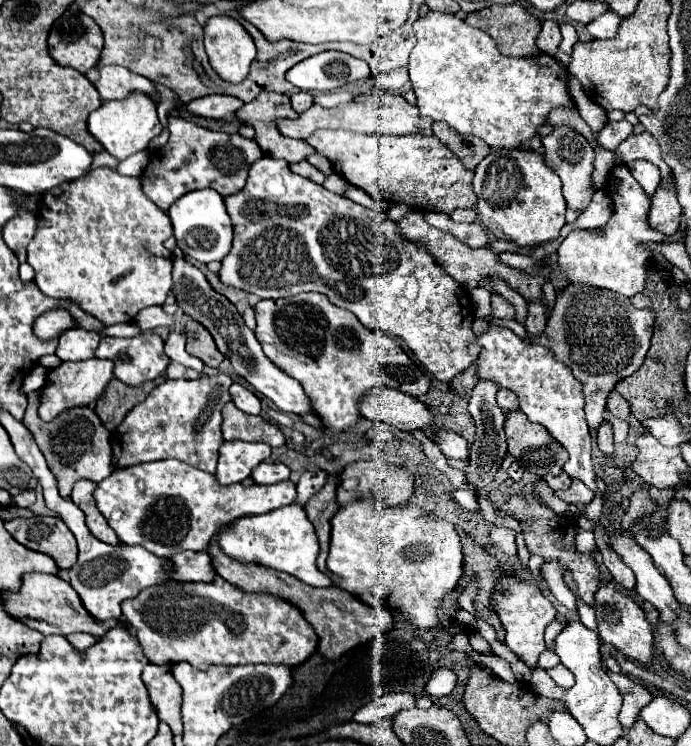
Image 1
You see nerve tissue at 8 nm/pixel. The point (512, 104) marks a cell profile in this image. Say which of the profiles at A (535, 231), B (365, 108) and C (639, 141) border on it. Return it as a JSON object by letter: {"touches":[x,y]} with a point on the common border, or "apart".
{"A":{"touches":[505,147]},"B":{"touches":[422,114]},"C":"apart"}

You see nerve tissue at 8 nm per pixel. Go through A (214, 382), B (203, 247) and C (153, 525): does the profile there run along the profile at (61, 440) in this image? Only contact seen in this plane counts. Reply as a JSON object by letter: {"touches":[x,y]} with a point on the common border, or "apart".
{"A":{"touches":[111,450]},"B":"apart","C":{"touches":[106,476]}}

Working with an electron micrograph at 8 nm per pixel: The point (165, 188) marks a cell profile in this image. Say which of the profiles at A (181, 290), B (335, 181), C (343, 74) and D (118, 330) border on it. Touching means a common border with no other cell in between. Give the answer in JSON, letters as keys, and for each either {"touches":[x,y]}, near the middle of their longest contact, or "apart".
{"A":"apart","B":"apart","C":"apart","D":"apart"}

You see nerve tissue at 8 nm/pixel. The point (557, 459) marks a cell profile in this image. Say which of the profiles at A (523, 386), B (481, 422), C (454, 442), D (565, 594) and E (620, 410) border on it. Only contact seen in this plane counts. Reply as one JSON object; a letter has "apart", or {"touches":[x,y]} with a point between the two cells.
{"A":{"touches":[548,433]},"B":{"touches":[505,435]},"C":"apart","D":"apart","E":"apart"}

